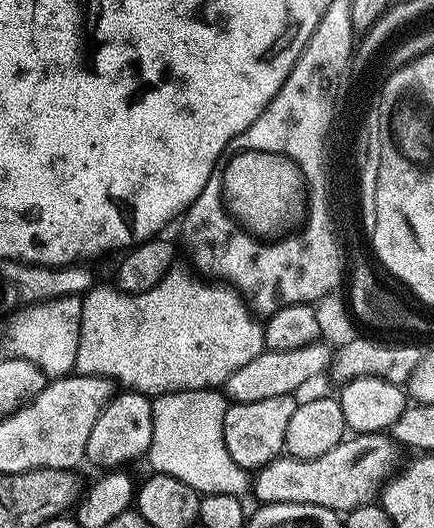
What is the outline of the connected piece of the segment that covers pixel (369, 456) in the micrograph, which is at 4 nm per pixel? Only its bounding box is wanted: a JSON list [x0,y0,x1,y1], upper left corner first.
[253,434,400,512]

